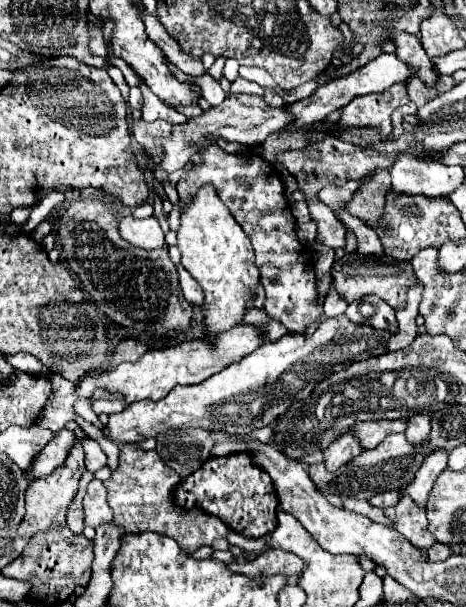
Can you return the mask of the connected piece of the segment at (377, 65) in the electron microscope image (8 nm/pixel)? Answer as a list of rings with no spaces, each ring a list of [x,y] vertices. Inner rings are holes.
[[[381,54],[381,56],[377,56],[375,60],[371,60],[369,64],[365,64],[363,68],[351,72],[349,76],[343,76],[343,78],[339,78],[339,80],[329,82],[327,86],[317,88],[311,98],[299,100],[299,102],[291,104],[291,106],[287,108],[287,110],[295,116],[295,120],[291,122],[291,126],[295,128],[295,126],[309,126],[309,124],[313,124],[313,122],[319,122],[319,120],[323,120],[329,112],[347,106],[355,96],[365,96],[365,94],[371,94],[371,92],[383,92],[383,90],[387,90],[389,86],[393,86],[393,84],[397,84],[397,82],[407,82],[409,76],[413,76],[411,70],[409,70],[407,64],[401,62],[395,54]]]

